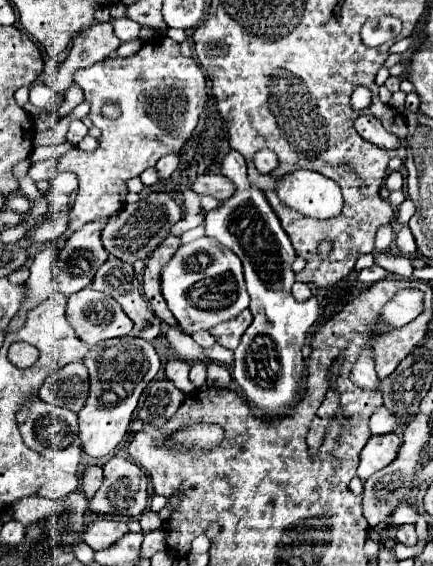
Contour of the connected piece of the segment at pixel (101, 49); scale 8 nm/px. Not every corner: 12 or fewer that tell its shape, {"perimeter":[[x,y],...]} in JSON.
{"perimeter":[[110,22],[82,30],[60,64],[52,88],[64,92],[72,74],[108,56],[122,42]]}

